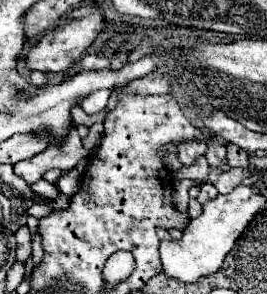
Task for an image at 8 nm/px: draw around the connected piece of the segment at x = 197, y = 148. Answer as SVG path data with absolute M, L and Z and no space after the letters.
M186 141L186 143L180 143L178 145L178 159L184 165L192 165L198 157L206 155L206 149L208 149L208 145L204 141Z

